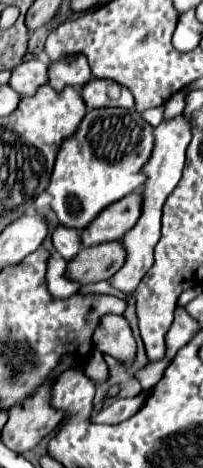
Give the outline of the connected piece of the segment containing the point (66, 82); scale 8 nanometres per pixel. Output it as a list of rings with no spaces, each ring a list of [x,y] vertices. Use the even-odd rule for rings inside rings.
[[[72,55],[62,61],[52,63],[48,75],[50,75],[50,87],[54,91],[62,91],[64,87],[82,89],[92,79],[86,57],[82,55]]]

